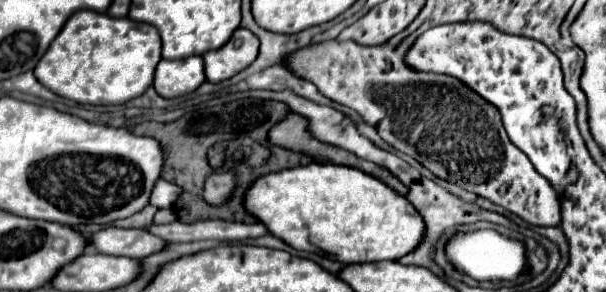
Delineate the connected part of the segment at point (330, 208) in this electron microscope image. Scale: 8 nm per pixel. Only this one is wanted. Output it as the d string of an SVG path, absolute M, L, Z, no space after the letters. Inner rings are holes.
M311 162L307 166L269 172L257 178L245 190L245 210L261 220L275 238L283 240L291 248L315 254L331 254L343 264L399 260L415 248L419 236L423 234L423 218L403 196L391 192L391 188L387 188L381 180L367 176L357 168L339 164Z

